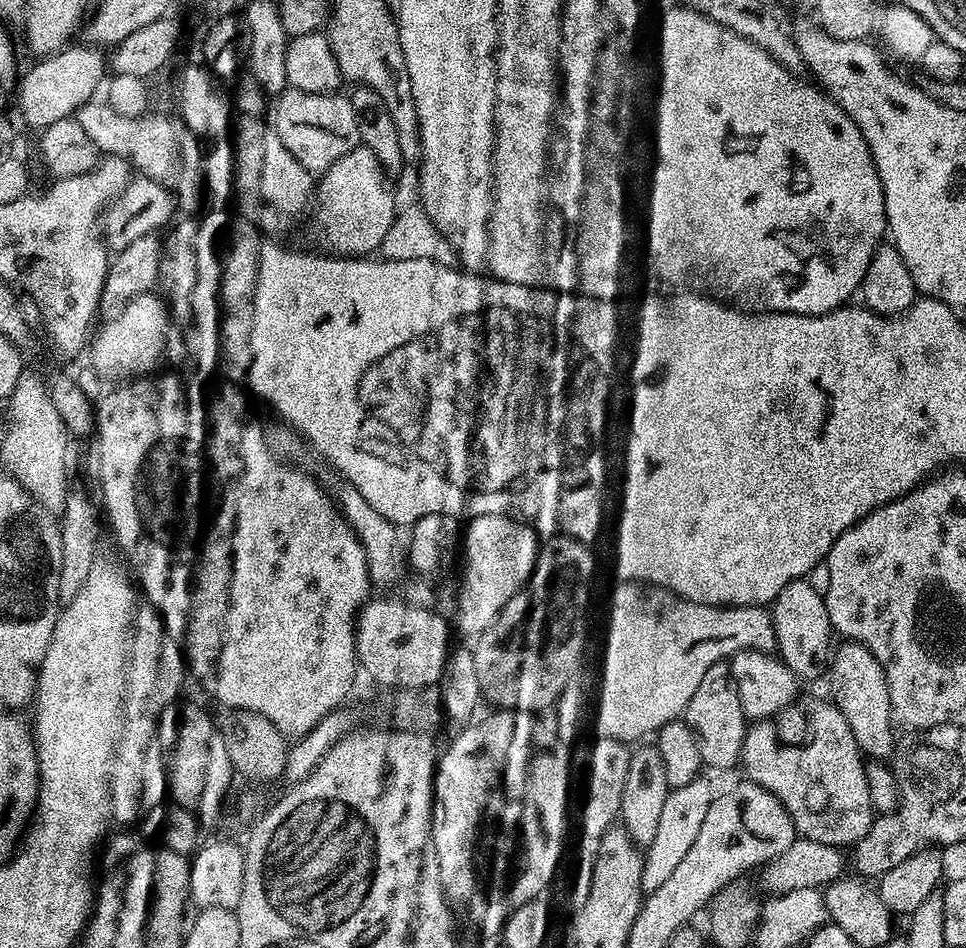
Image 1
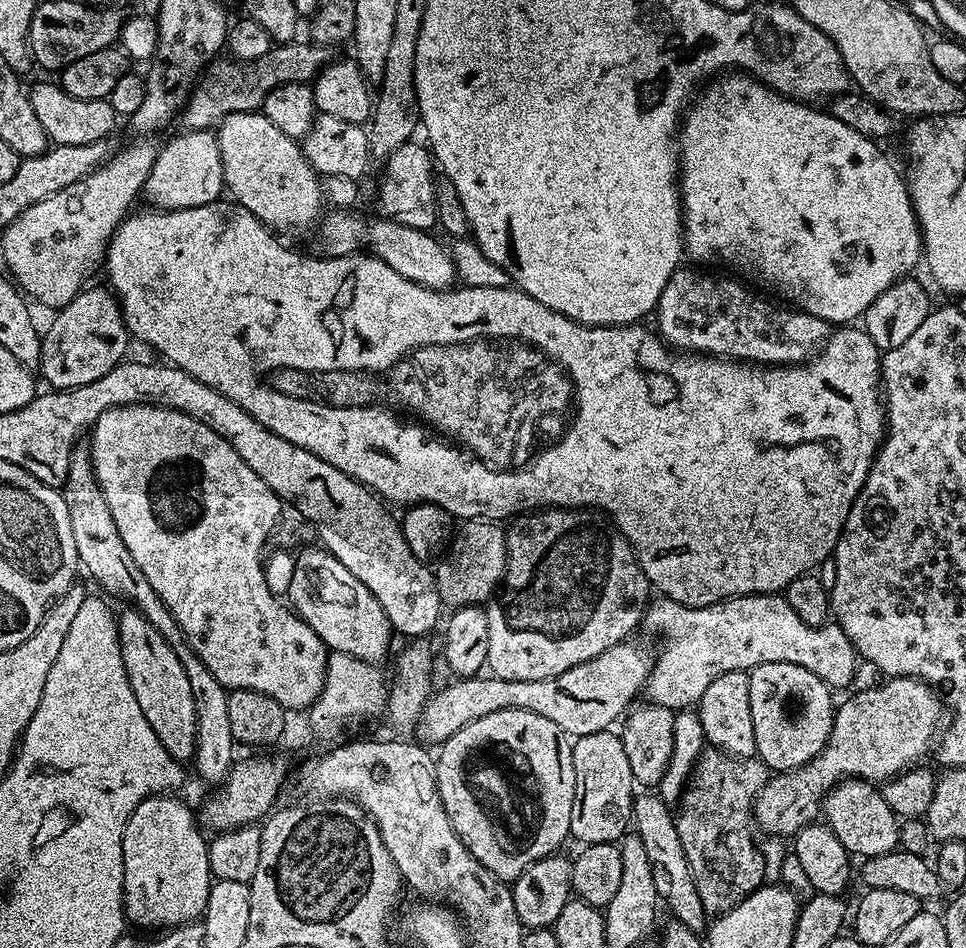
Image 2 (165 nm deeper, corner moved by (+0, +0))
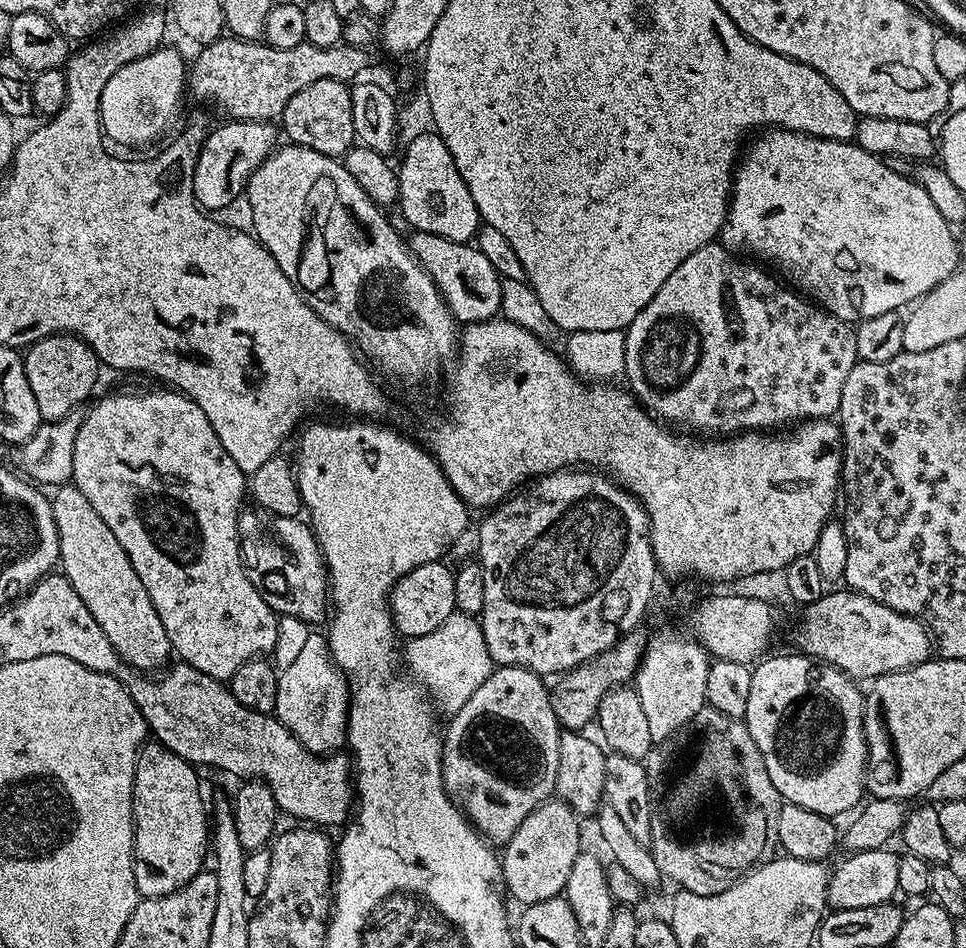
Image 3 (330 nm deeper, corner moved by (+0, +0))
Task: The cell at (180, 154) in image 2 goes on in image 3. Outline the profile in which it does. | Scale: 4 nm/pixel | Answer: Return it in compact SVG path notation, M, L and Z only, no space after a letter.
M228 120L224 122L221 128L213 127L200 148L198 162L194 170L194 190L192 192L196 196L197 205L204 210L228 208L239 196L241 199L249 178L254 174L254 170L277 147L276 132L278 136L277 125L266 120Z

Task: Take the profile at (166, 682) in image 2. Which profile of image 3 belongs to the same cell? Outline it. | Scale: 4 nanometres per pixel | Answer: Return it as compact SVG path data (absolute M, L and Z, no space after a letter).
M69 482L57 487L55 492L56 496L53 495L51 501L60 538L59 567L63 576L71 582L74 590L78 590L78 598L86 602L86 610L94 614L94 622L102 626L106 638L110 638L110 646L114 646L126 664L145 674L155 673L155 668L163 669L169 663L168 656L173 655L172 643L170 638L166 638L166 626L162 626L162 618L158 618L158 610L154 610L154 602L150 602L150 594L146 594L146 586L142 586L142 578L138 578L126 550L122 550L118 538L114 538L110 526L102 522L98 510L90 506L90 498L86 498L75 484Z

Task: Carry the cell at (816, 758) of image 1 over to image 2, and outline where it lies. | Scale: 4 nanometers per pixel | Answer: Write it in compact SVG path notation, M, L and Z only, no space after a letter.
M845 778L824 798L822 820L834 830L838 842L842 842L845 853L852 852L859 858L877 856L893 851L900 842L898 817L886 806L883 791L875 783Z

